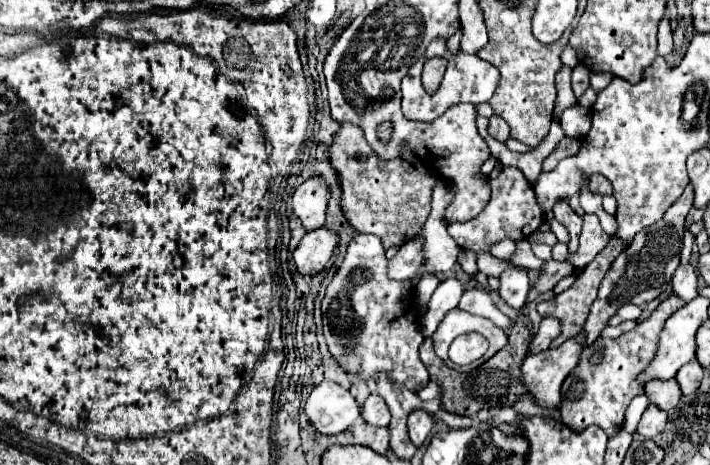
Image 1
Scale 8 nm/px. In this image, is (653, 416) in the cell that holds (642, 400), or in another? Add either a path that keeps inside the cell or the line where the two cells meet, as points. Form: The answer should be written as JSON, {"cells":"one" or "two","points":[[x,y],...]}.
{"cells":"two","points":[[636,432],[644,410],[651,403]]}

